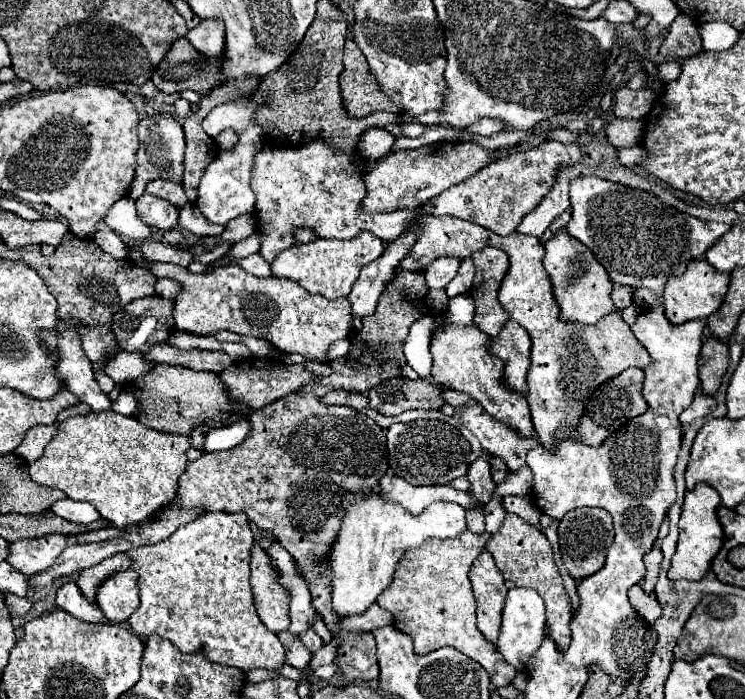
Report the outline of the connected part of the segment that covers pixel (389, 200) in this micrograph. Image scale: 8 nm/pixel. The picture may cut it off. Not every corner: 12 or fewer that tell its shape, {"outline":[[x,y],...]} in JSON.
{"outline":[[443,143],[363,175],[363,213],[417,209],[519,151]]}

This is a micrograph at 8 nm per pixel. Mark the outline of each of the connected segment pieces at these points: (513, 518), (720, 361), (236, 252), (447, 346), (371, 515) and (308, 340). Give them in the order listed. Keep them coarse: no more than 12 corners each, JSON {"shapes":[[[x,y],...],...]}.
{"shapes":[[[515,513],[485,549],[517,587],[543,597],[567,649],[571,605],[547,537]],[[709,337],[699,357],[703,393],[713,395],[729,363],[729,345]],[[257,231],[231,247],[231,257],[259,253],[263,233]],[[475,325],[433,335],[431,375],[495,421],[533,433],[527,399]],[[359,495],[329,553],[333,611],[365,613],[395,563],[429,537],[457,537],[465,509],[421,515]],[[153,263],[181,285],[181,331],[227,329],[327,363],[353,333],[347,299],[237,265],[195,275]]]}

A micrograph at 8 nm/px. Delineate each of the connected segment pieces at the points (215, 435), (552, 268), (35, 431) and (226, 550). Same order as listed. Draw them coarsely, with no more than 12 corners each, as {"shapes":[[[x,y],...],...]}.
{"shapes":[[[249,419],[213,429],[205,451],[231,449],[249,437]],[[559,231],[543,267],[563,323],[617,309],[613,281],[581,241]],[[37,425],[15,449],[19,457],[33,463],[57,433],[55,425]],[[245,513],[127,551],[137,635],[251,671],[285,649],[255,613]]]}

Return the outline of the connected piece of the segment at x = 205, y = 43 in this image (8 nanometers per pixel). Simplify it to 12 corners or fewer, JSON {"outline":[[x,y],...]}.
{"outline":[[203,19],[187,39],[203,55],[225,47],[225,23]]}

